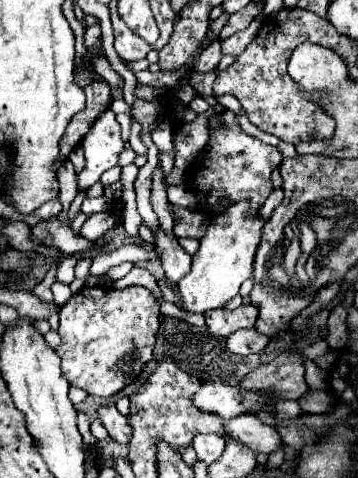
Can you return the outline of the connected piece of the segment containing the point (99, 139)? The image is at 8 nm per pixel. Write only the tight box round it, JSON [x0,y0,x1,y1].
[77,109,125,191]

